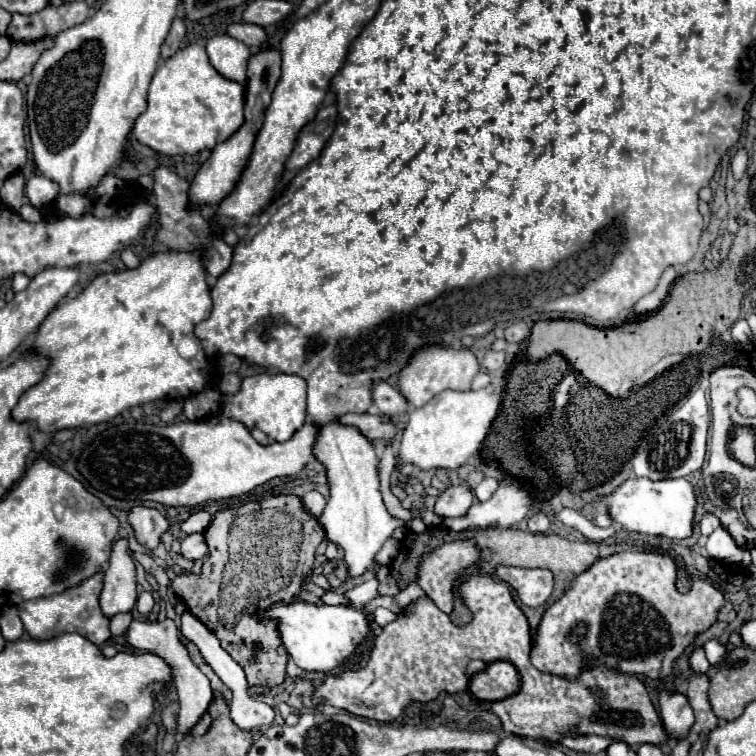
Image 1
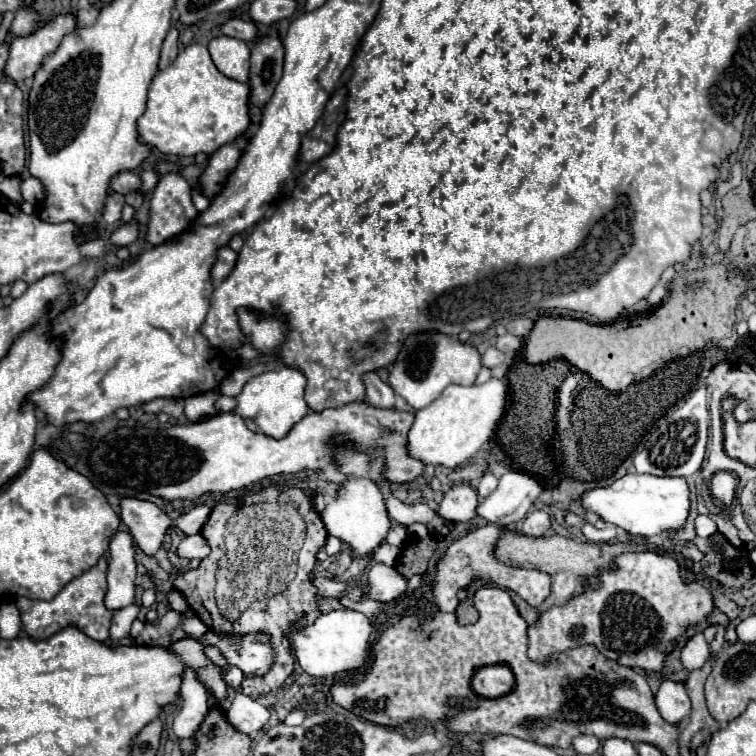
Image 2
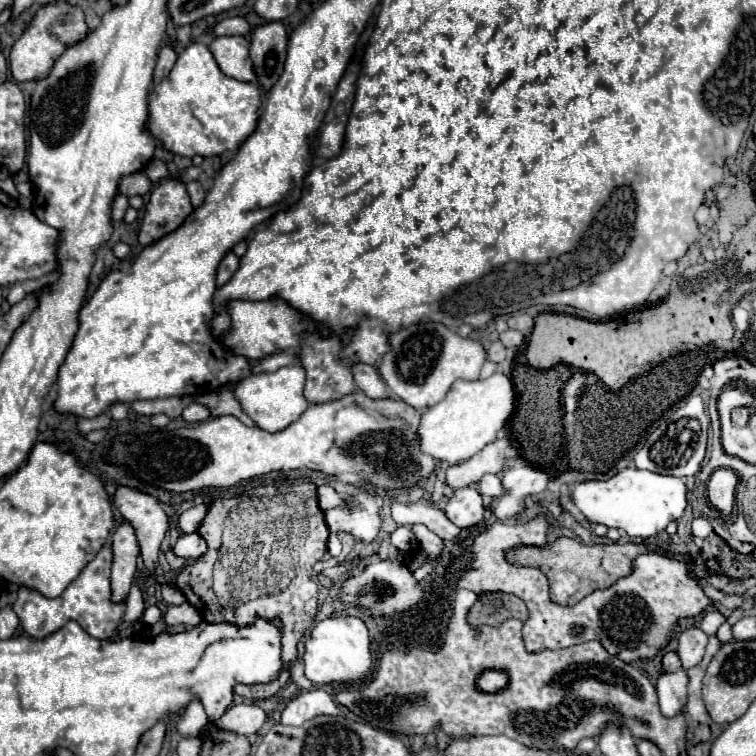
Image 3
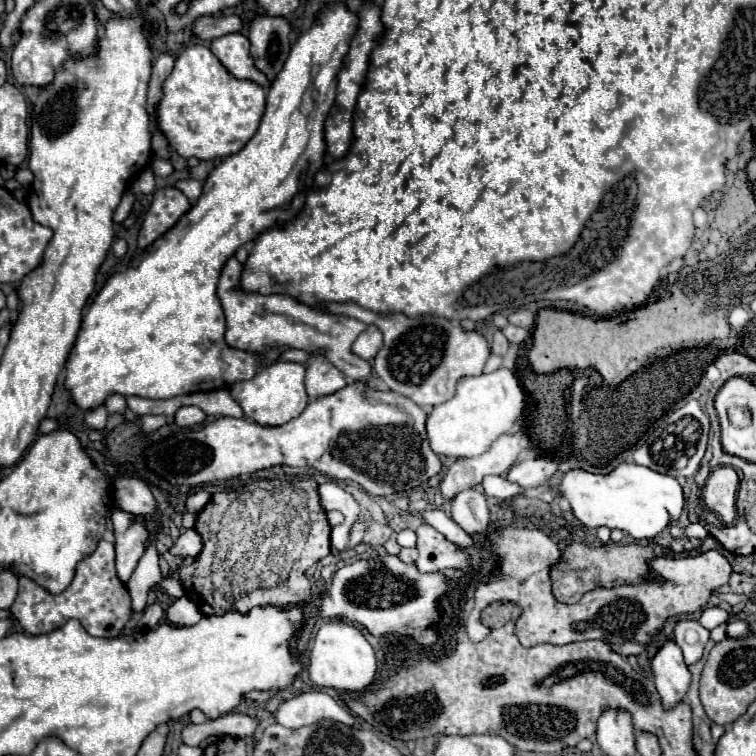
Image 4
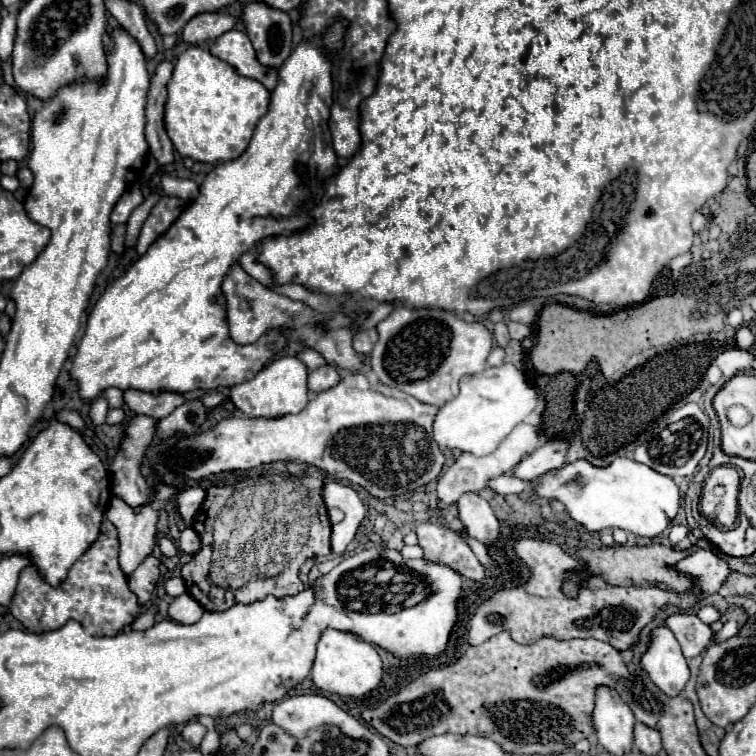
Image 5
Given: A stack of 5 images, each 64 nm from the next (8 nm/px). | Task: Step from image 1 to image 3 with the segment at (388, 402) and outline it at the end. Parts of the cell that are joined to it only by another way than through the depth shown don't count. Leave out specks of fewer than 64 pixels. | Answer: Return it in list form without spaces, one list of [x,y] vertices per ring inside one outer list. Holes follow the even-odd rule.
[[[358,362],[358,364],[352,364],[350,370],[354,376],[354,386],[358,390],[362,390],[366,396],[370,396],[370,398],[386,398],[388,396],[388,390],[386,390],[384,382],[380,380],[374,366]]]

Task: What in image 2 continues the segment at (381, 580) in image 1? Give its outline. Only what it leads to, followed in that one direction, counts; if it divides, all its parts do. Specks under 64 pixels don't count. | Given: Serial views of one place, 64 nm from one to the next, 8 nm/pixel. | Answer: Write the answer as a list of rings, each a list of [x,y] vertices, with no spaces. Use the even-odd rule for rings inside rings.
[[[376,564],[368,572],[364,588],[370,600],[388,604],[392,600],[400,600],[406,594],[408,578],[404,578],[394,566]]]

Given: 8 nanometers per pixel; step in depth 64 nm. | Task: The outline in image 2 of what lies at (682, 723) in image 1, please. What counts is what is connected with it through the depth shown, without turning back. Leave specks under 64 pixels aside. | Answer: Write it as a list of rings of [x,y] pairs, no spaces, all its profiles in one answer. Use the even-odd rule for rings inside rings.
[[[664,680],[656,692],[656,706],[664,720],[670,724],[680,722],[690,712],[690,698],[686,694],[684,682]]]

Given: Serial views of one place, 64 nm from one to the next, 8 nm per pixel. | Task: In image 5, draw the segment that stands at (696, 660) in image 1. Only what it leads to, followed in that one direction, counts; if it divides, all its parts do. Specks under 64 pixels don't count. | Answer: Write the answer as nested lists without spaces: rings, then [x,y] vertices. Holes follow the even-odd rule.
[[[676,612],[666,618],[666,626],[674,632],[676,640],[682,646],[682,652],[686,658],[694,658],[702,654],[710,640],[708,640],[708,624],[704,624],[696,614],[692,612]]]

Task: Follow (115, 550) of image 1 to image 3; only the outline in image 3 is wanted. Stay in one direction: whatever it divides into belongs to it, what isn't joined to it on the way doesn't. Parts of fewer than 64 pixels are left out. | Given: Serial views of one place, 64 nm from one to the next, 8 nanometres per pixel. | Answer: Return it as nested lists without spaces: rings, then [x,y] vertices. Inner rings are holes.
[[[122,520],[120,524],[116,524],[112,534],[112,550],[112,600],[122,602],[128,596],[128,588],[136,574],[136,564],[140,556],[140,546],[130,522]]]

